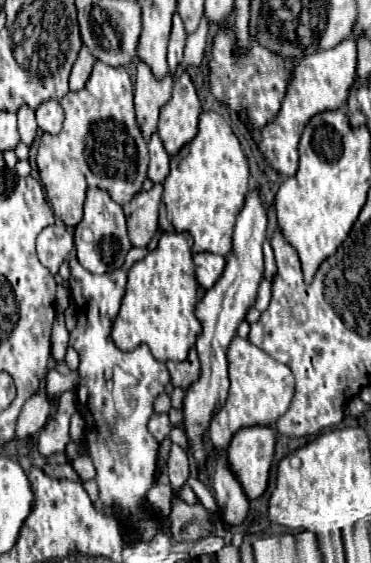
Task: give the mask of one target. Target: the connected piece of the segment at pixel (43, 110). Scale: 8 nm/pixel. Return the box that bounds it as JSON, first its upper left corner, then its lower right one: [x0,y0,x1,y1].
[36,101,64,135]

